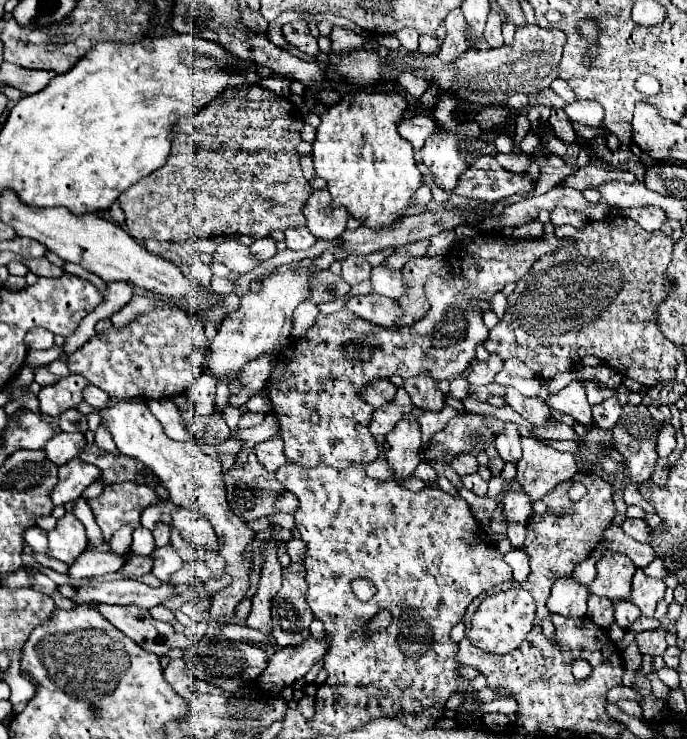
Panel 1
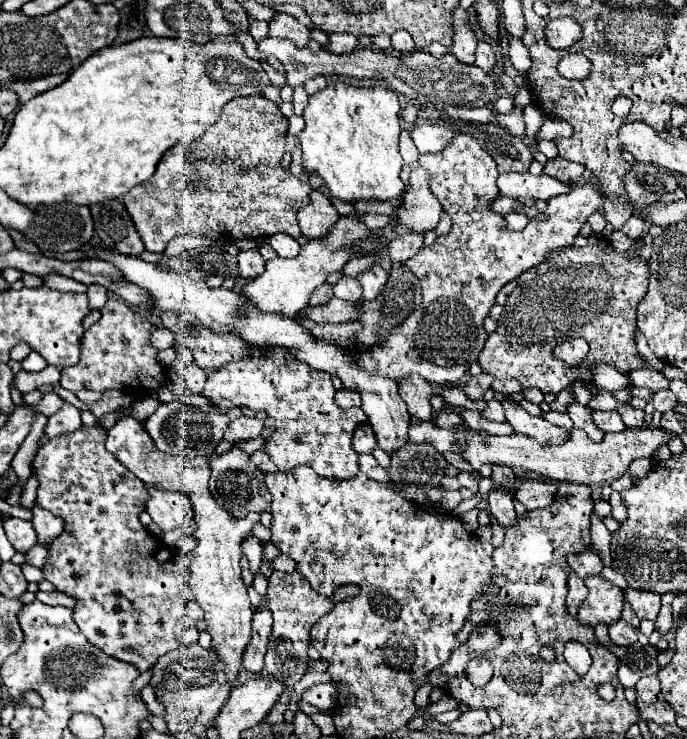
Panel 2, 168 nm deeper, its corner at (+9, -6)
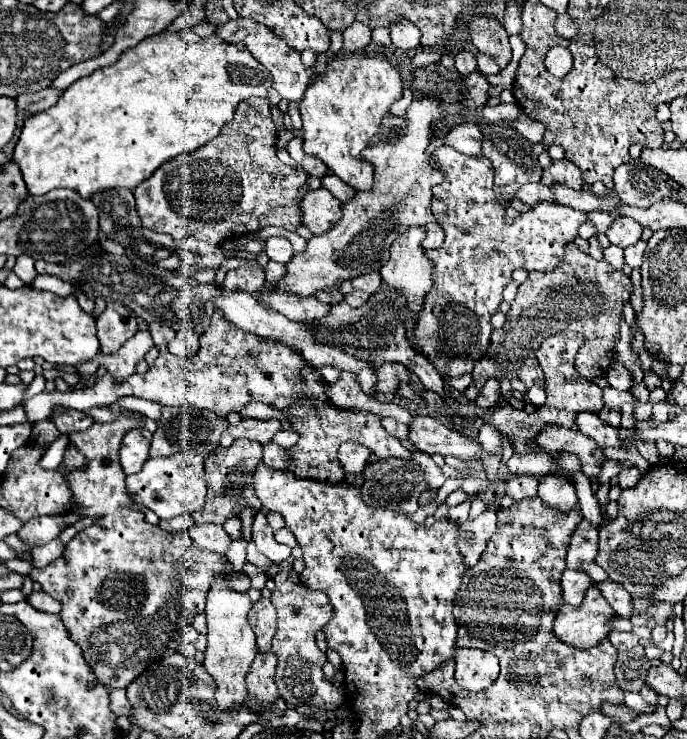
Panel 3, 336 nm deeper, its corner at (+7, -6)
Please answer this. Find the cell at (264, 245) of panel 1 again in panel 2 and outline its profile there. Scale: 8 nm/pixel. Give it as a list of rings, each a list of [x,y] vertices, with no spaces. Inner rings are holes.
[[[257,248],[239,252],[237,264],[239,264],[239,278],[243,278],[243,280],[253,280],[253,278],[257,278],[257,274],[261,274],[265,270],[265,260]]]

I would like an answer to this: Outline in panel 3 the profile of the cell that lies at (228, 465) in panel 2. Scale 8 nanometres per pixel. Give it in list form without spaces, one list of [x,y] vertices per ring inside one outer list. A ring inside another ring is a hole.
[[[235,440],[225,452],[219,452],[213,458],[207,458],[205,460],[205,478],[207,478],[209,492],[207,492],[205,508],[201,512],[190,514],[194,523],[197,525],[206,522],[223,524],[231,516],[239,516],[241,508],[245,508],[245,506],[259,510],[261,502],[257,500],[257,494],[253,490],[253,474],[255,474],[255,466],[259,466],[261,462],[263,462],[261,444],[251,442],[251,440]]]

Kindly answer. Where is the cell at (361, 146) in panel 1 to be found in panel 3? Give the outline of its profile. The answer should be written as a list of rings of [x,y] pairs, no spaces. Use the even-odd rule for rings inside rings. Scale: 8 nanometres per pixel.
[[[351,54],[333,58],[327,72],[309,84],[299,110],[303,118],[303,150],[327,164],[329,174],[339,176],[355,190],[371,190],[373,166],[361,152],[379,134],[381,120],[395,100],[403,96],[399,72],[383,56]]]

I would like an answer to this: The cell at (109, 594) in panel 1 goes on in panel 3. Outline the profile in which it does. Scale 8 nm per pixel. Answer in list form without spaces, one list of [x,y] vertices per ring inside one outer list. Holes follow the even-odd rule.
[[[31,592],[29,596],[29,602],[31,606],[35,606],[37,610],[43,610],[43,612],[51,612],[51,614],[59,614],[61,612],[61,602],[55,600],[51,594],[47,592]]]

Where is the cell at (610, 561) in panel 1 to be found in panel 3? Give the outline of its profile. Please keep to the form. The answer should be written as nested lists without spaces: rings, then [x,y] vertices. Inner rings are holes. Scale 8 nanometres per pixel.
[[[591,584],[579,608],[563,606],[555,618],[555,636],[577,648],[597,646],[609,632],[615,618],[613,606],[605,600],[597,584]]]

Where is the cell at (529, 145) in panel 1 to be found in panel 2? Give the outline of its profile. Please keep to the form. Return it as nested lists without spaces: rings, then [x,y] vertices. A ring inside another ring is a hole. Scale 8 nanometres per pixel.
[[[513,108],[509,114],[495,114],[495,120],[501,124],[501,126],[507,126],[511,130],[511,134],[517,134],[517,136],[525,136],[525,122],[523,122],[523,110],[519,108]]]

